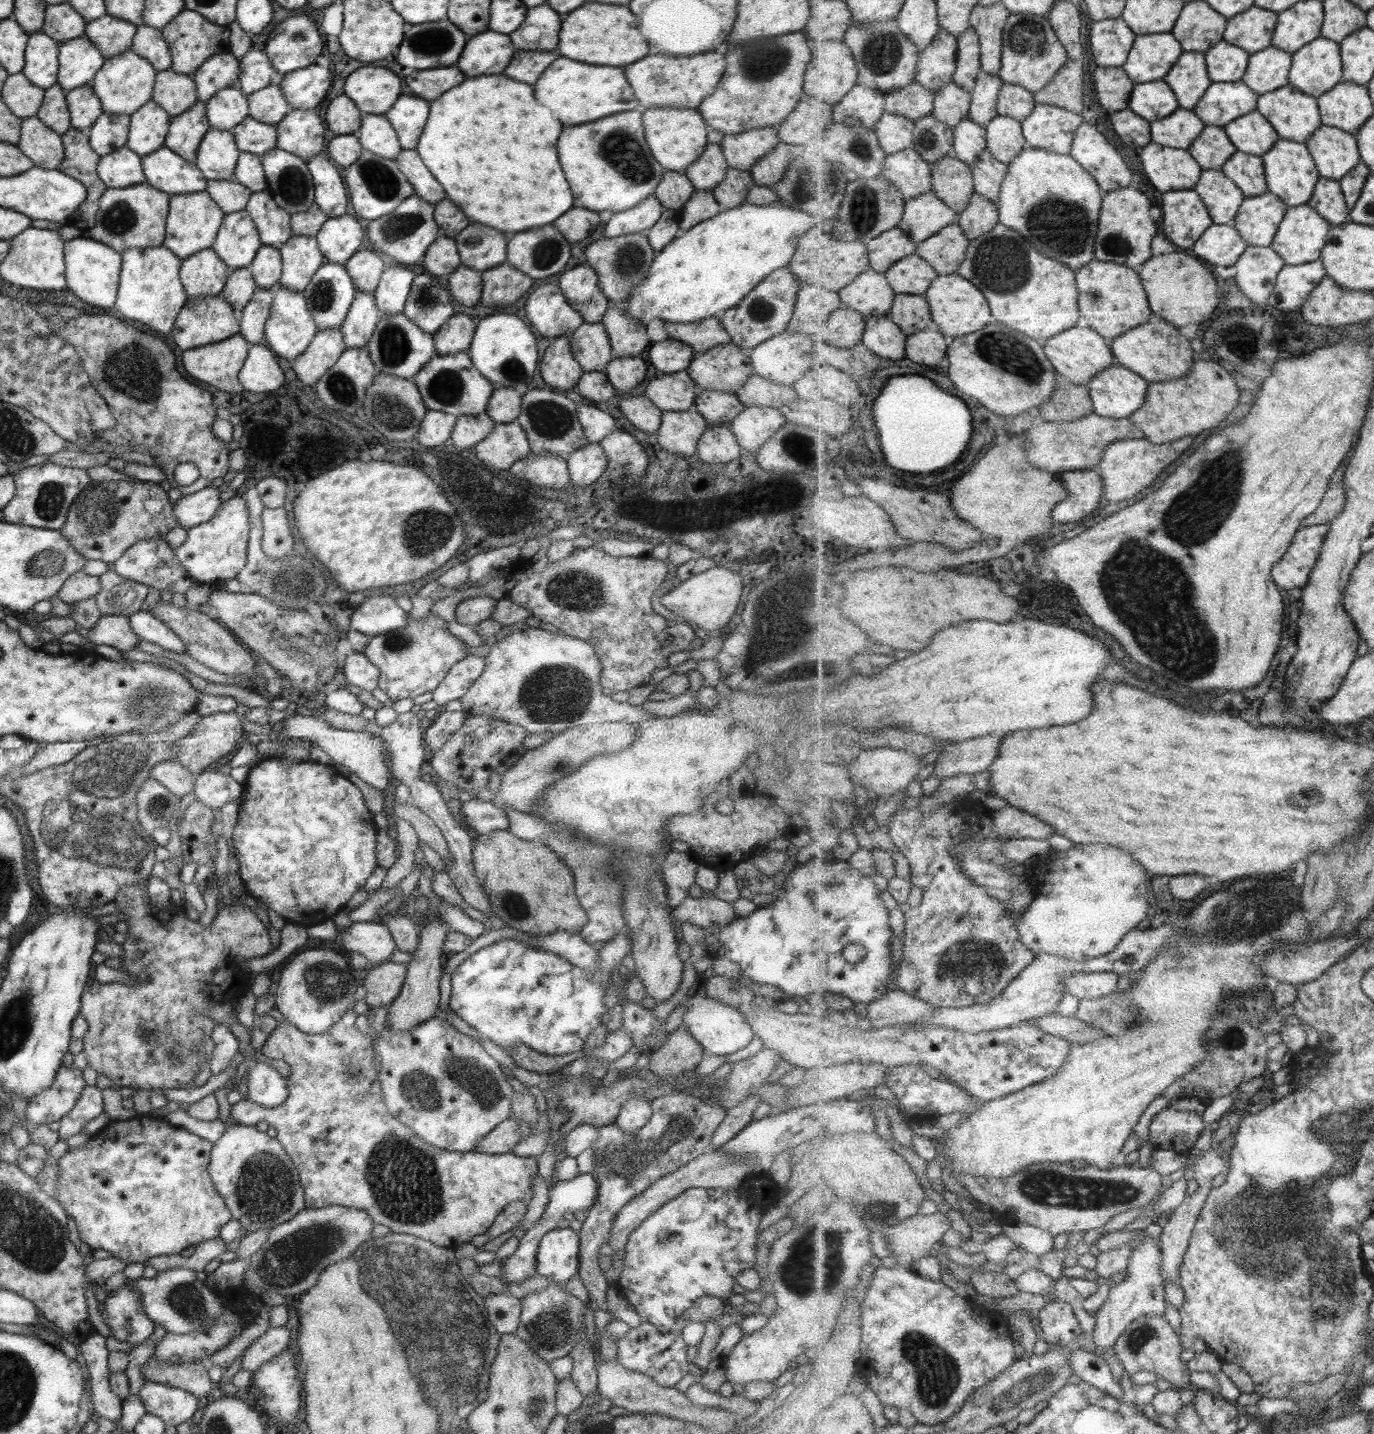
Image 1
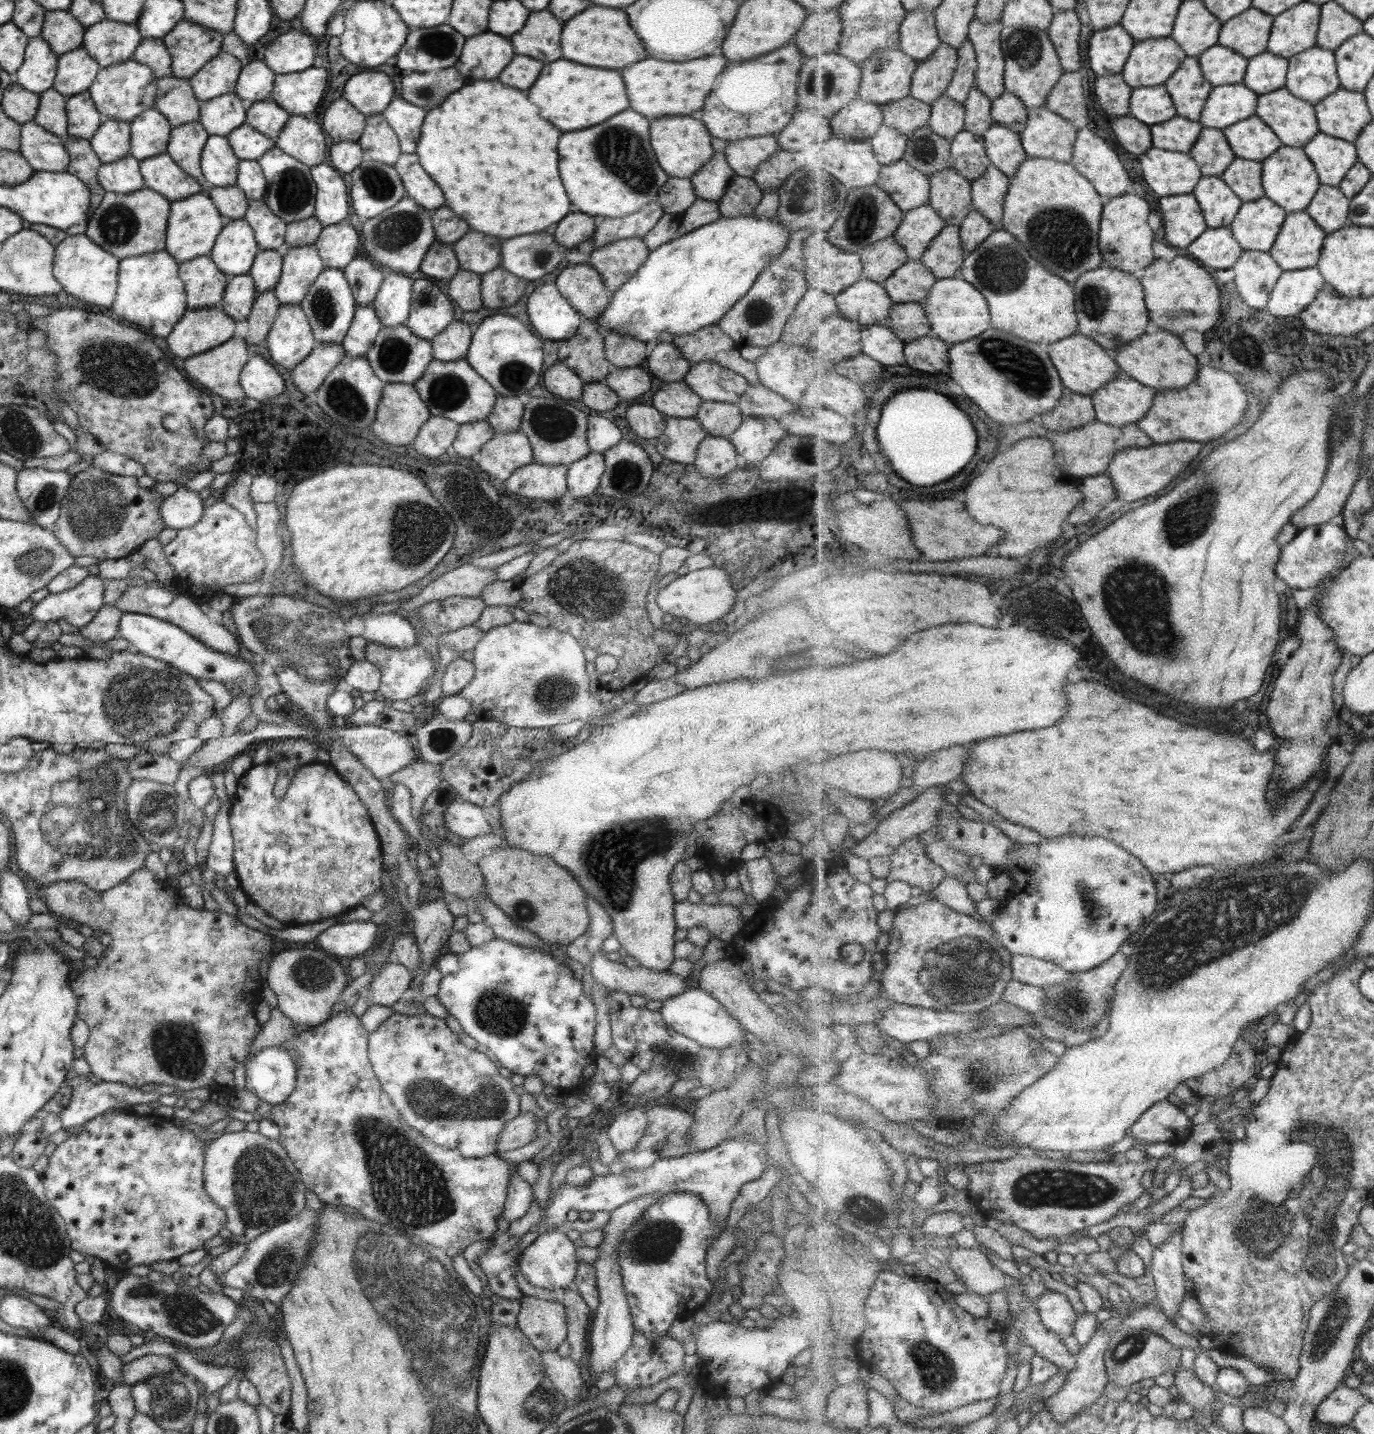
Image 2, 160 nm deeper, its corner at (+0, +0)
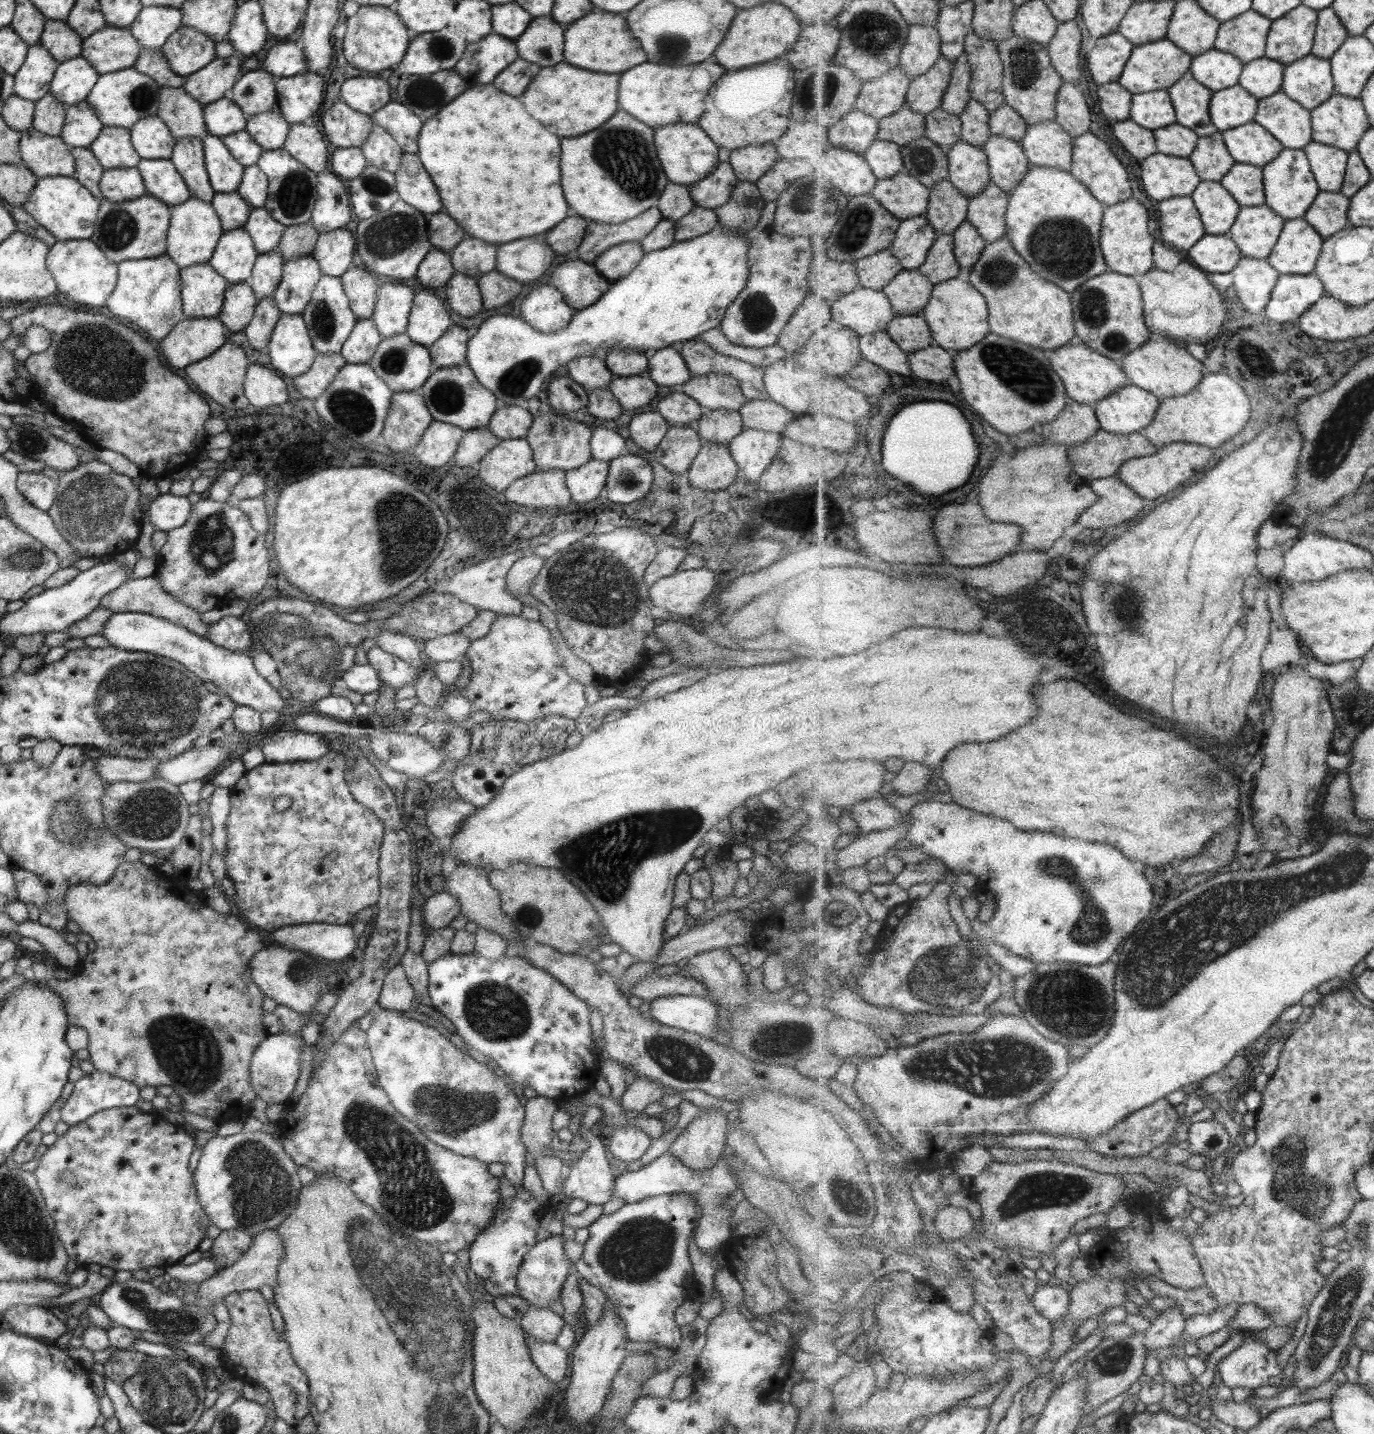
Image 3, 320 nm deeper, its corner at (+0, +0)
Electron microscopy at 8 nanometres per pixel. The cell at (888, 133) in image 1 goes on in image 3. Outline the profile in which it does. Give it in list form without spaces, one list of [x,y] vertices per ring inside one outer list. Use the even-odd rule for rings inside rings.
[[[875,140],[864,155],[878,179],[891,178],[905,170],[901,146],[890,140]]]

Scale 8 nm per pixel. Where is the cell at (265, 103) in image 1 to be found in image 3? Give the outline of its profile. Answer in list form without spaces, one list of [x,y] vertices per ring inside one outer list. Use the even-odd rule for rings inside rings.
[[[274,109],[246,117],[244,131],[262,151],[277,150],[284,145],[288,127],[288,122]]]

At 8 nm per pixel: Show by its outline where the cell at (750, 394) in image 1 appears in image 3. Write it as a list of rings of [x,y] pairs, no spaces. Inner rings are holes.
[[[770,398],[767,400],[745,401],[738,410],[742,429],[755,429],[763,432],[781,434],[788,422],[795,416]]]

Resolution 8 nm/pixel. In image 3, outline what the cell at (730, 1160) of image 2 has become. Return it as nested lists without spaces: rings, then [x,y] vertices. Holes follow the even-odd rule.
[[[668,1151],[635,1171],[627,1171],[616,1176],[612,1196],[609,1198],[621,1198],[623,1204],[631,1204],[639,1200],[645,1200],[649,1196],[671,1194],[673,1192],[695,1192],[696,1204],[701,1208],[701,1218],[697,1223],[697,1229],[693,1233],[693,1242],[703,1255],[716,1257],[720,1247],[729,1239],[729,1217],[733,1210],[727,1209],[723,1202],[729,1198],[728,1194],[737,1189],[736,1174],[738,1170],[728,1168],[724,1160],[718,1160],[711,1168],[705,1170],[689,1170],[685,1164],[671,1156]]]

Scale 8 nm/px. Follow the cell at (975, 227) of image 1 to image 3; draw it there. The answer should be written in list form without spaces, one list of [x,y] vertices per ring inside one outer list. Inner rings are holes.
[[[966,220],[954,233],[956,243],[956,257],[960,261],[962,274],[959,279],[967,281],[973,267],[981,258],[987,240],[977,231],[977,226]]]

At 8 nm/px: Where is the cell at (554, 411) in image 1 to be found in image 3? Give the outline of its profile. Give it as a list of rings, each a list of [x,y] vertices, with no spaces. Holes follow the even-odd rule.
[[[541,413],[531,417],[531,425],[525,440],[531,448],[531,456],[537,471],[571,471],[587,463],[590,457],[591,428],[581,422],[567,419],[563,413]]]

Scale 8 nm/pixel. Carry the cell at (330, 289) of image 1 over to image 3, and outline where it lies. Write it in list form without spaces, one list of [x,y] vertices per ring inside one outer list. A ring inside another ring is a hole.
[[[322,274],[317,281],[311,298],[306,304],[302,316],[312,347],[316,352],[340,352],[342,344],[352,331],[356,318],[342,289],[340,277]]]

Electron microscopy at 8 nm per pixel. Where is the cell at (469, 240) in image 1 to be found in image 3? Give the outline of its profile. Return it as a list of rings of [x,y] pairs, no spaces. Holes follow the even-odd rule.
[[[469,238],[449,252],[454,272],[477,278],[495,268],[495,246]]]

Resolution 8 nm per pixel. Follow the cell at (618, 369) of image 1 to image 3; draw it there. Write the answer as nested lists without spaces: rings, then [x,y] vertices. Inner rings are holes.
[[[647,374],[635,376],[617,376],[606,386],[623,410],[633,410],[647,406],[657,392],[657,385]]]

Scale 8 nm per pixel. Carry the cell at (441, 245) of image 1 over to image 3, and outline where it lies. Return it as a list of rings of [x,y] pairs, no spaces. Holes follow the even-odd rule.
[[[431,248],[418,264],[414,277],[421,286],[431,291],[444,286],[453,273],[449,253]]]

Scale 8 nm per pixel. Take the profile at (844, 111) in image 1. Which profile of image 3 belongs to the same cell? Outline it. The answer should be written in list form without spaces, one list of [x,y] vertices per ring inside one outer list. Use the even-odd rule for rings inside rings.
[[[854,108],[829,129],[829,140],[839,148],[865,153],[878,139],[879,129],[879,120]]]

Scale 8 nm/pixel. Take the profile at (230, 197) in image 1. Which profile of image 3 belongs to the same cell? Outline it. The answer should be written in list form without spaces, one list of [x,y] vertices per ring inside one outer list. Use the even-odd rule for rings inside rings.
[[[217,192],[210,204],[224,232],[243,228],[251,208],[236,192]]]

